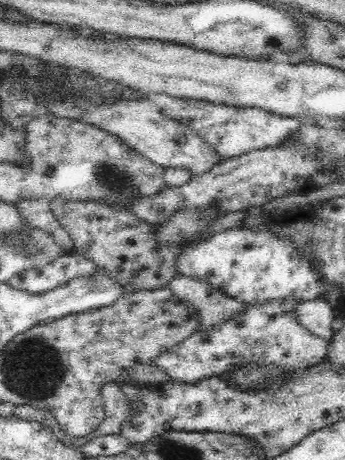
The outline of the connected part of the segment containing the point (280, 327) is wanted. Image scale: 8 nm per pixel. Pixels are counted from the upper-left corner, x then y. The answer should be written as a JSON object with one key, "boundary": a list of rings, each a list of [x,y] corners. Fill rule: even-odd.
{"boundary":[[[286,299],[249,305],[238,318],[222,322],[206,332],[194,332],[178,346],[162,352],[154,366],[166,371],[172,379],[187,384],[215,375],[222,376],[234,366],[246,364],[246,361],[258,361],[282,372],[316,366],[326,360],[329,341],[314,336],[295,321],[293,308],[299,302]]]}

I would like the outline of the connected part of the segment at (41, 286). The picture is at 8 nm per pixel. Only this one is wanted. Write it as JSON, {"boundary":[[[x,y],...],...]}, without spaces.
{"boundary":[[[64,253],[43,267],[30,267],[18,271],[8,280],[10,286],[32,293],[51,291],[77,276],[93,275],[97,266],[94,261],[78,253]]]}

